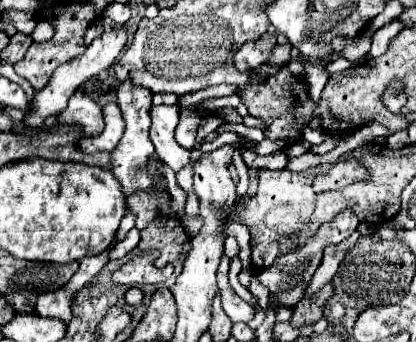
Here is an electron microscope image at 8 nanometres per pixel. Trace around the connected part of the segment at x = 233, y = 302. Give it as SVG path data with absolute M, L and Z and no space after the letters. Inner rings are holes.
M225 255L221 257L218 266L218 290L220 290L220 298L222 298L222 308L226 312L226 316L232 320L232 324L236 322L250 322L256 314L256 310L244 302L232 288L230 288L228 270L230 259Z

